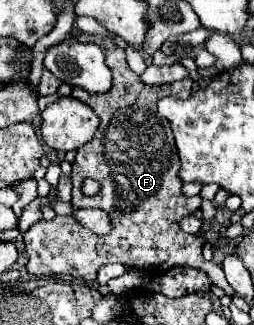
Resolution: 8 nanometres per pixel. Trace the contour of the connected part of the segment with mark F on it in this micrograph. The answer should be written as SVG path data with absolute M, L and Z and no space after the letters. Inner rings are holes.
M120 46L106 50L106 64L114 76L110 92L88 94L86 90L74 88L70 94L90 106L100 118L94 140L76 150L70 202L74 208L100 208L108 212L114 228L108 236L98 236L76 220L70 220L70 216L38 220L24 232L24 244L30 258L26 270L34 276L70 276L90 284L96 282L98 268L110 262L122 262L128 268L146 270L152 276L160 276L174 266L192 266L204 270L212 284L220 286L228 296L234 296L234 288L226 282L222 266L204 260L202 238L198 234L186 234L180 228L180 220L194 214L200 208L202 198L188 198L182 194L184 182L178 176L180 158L174 134L168 120L156 110L156 102L164 96L190 96L192 80L184 78L172 84L148 86L130 70L126 52ZM88 176L102 184L102 190L92 198L86 198L80 192L82 180Z

